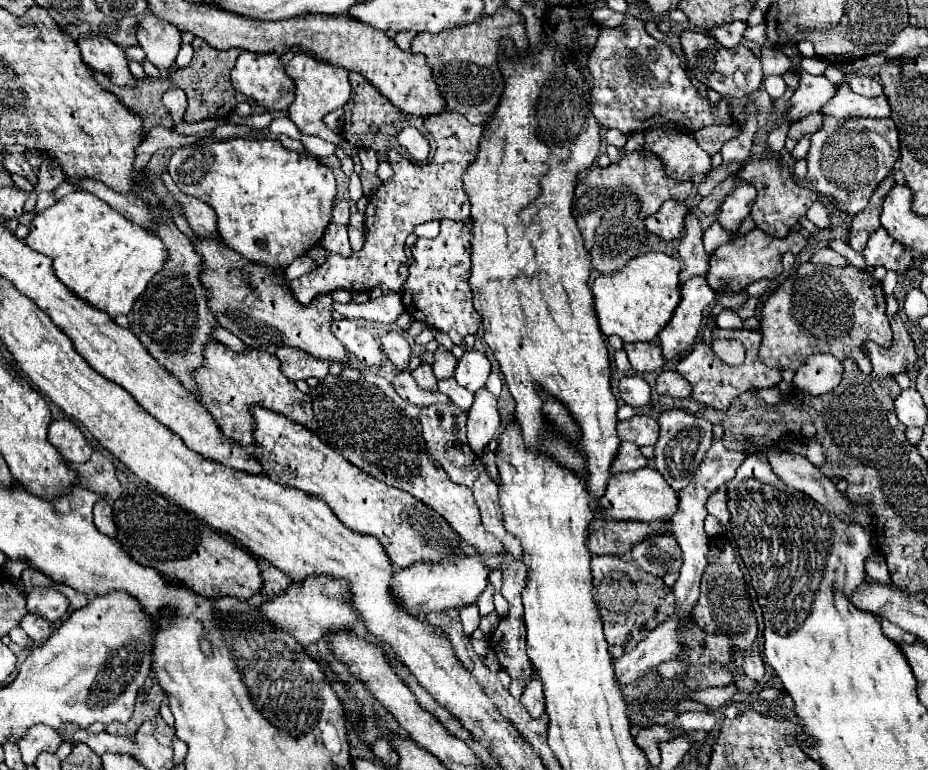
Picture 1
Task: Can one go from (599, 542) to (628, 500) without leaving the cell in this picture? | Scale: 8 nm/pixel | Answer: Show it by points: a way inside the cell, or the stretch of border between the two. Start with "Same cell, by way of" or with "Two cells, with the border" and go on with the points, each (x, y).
Two cells, with the border (598, 515), (603, 516), (605, 519), (612, 519), (617, 521), (629, 520), (637, 523), (648, 524), (665, 522), (667, 525), (669, 525)

